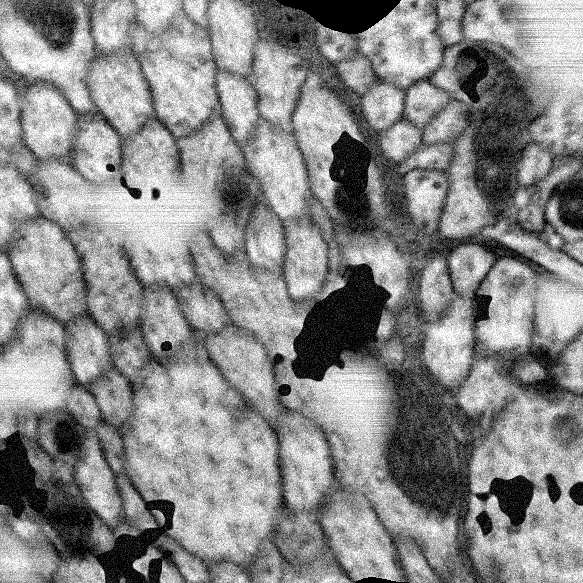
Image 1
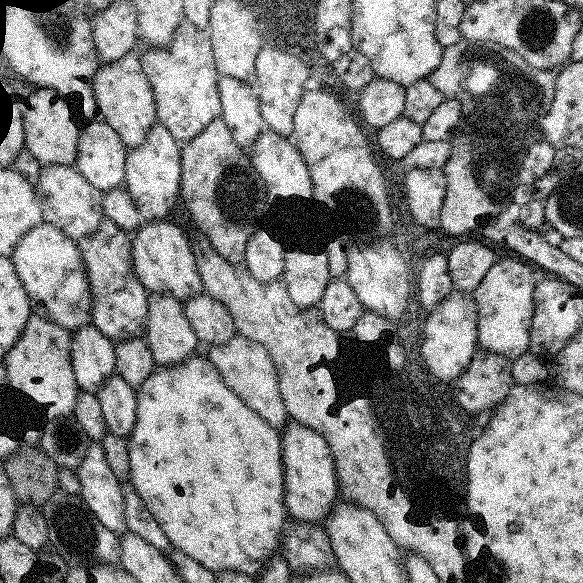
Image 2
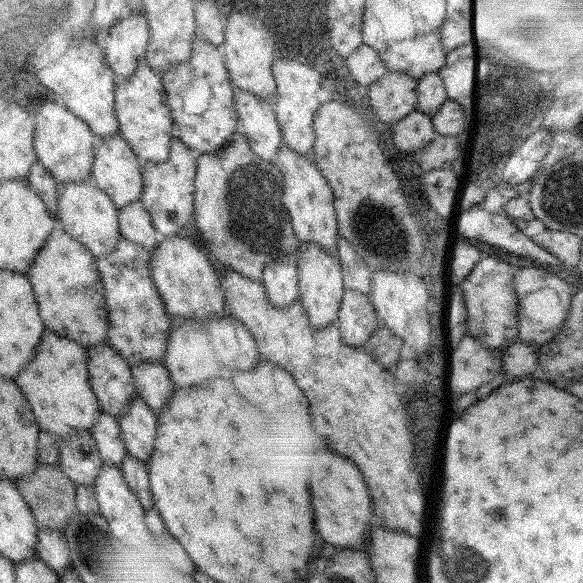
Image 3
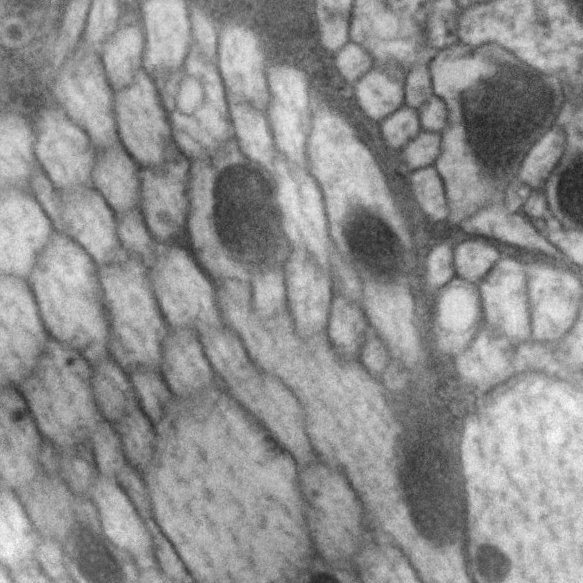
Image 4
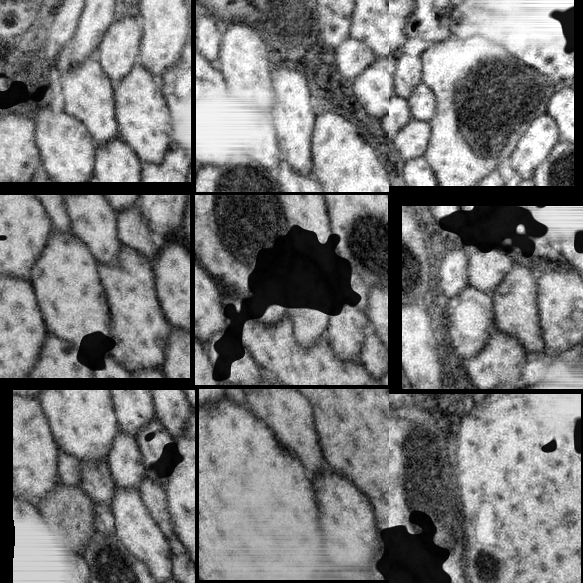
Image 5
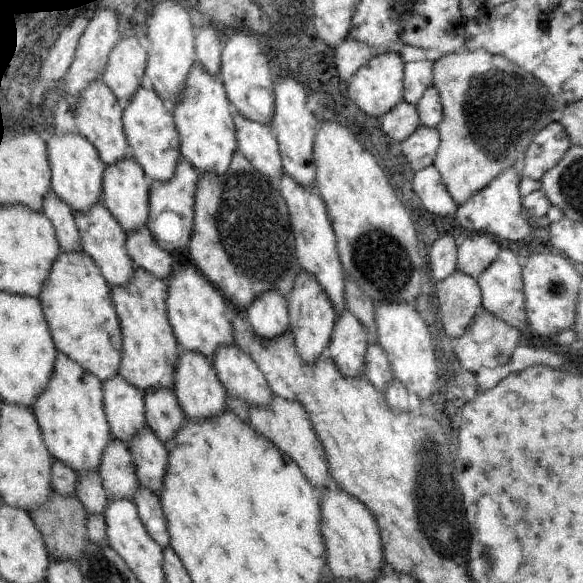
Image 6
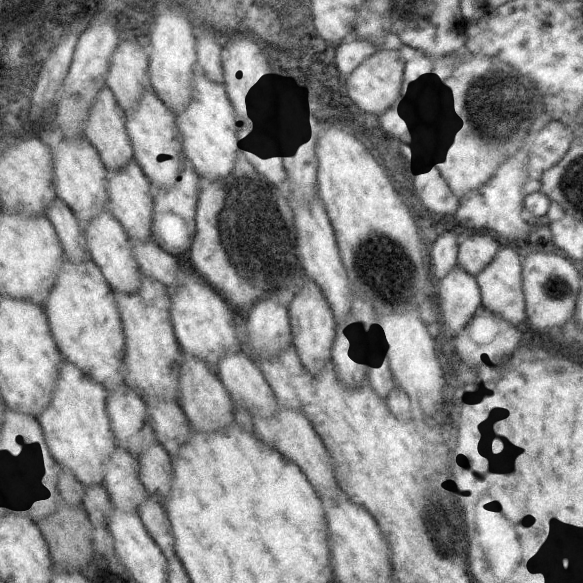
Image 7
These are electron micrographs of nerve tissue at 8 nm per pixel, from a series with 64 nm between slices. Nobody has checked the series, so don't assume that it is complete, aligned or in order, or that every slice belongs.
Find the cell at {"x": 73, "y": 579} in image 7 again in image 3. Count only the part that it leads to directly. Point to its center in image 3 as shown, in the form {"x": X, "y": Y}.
{"x": 51, "y": 548}

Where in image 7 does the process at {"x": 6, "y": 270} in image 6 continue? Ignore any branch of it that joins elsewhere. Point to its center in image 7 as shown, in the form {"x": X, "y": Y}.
{"x": 23, "y": 257}

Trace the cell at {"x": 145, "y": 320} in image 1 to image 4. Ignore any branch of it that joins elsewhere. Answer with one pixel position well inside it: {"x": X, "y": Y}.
{"x": 188, "y": 374}

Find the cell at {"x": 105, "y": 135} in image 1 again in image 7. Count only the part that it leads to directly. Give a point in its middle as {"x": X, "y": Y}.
{"x": 132, "y": 204}

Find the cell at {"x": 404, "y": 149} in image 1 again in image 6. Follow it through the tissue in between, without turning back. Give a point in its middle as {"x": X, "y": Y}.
{"x": 403, "y": 121}

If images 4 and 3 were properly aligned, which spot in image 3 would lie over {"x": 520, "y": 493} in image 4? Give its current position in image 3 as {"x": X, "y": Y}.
{"x": 500, "y": 492}

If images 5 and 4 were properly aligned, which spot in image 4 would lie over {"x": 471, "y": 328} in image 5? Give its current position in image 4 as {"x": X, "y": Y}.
{"x": 458, "y": 316}

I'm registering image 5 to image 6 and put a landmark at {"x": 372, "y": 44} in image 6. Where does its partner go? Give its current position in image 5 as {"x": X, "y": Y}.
{"x": 373, "y": 41}

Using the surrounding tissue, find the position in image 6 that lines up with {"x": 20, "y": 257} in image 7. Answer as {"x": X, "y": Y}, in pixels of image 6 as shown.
{"x": 20, "y": 257}

